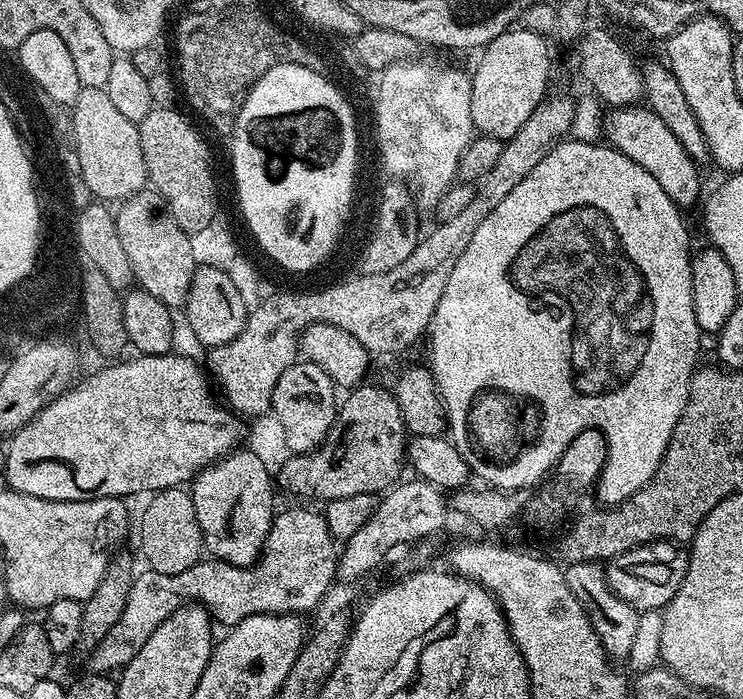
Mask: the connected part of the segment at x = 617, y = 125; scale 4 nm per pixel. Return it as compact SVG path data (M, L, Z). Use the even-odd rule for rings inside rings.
M629 106L626 108L612 108L603 117L603 139L611 147L620 152L626 158L638 162L662 190L666 190L669 198L676 203L677 208L687 210L700 196L700 172L697 161L682 150L682 142L674 138L674 134L647 106Z

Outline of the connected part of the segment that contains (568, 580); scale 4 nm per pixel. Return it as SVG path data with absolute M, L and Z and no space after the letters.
M587 560L577 564L568 564L562 572L563 587L574 594L574 598L584 607L587 619L596 623L596 636L599 647L605 656L613 662L627 661L634 643L634 634L638 630L640 613L630 602L618 598L614 590L610 590L608 574L603 563Z

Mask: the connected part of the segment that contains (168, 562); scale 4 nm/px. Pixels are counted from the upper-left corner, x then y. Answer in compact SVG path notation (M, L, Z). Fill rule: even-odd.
M183 487L162 488L151 497L152 500L144 508L144 517L140 520L140 548L148 559L147 567L153 572L162 574L182 574L182 570L190 570L190 566L199 564L205 555L204 535L198 522L198 514L194 510L191 491Z

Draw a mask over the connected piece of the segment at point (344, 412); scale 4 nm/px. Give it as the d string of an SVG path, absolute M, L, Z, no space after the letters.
M368 383L353 387L345 400L343 397L336 423L320 447L291 457L292 461L284 468L284 480L294 491L309 488L321 502L327 502L353 494L383 493L405 475L408 431L404 414L389 389L387 392Z

